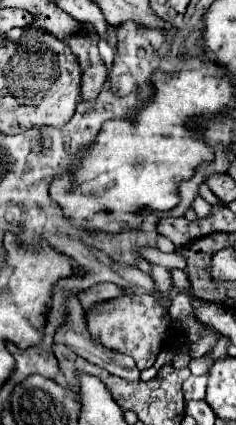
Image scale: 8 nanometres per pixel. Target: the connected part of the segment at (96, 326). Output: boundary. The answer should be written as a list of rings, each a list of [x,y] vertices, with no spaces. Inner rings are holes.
[[[133,294],[133,296],[119,296],[105,302],[95,302],[93,308],[85,310],[85,322],[87,330],[93,336],[93,340],[101,342],[109,350],[119,350],[127,356],[131,356],[139,370],[151,368],[157,354],[161,352],[163,336],[173,336],[173,330],[165,324],[163,316],[165,310],[157,302],[159,296],[147,296],[147,294]]]

